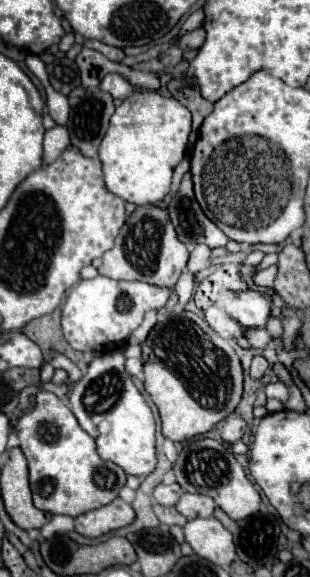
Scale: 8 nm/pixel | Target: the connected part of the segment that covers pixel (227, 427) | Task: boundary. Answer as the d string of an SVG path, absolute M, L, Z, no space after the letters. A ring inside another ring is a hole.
M231 414L231 416L223 422L223 426L221 426L221 436L223 436L223 440L225 440L227 444L233 444L233 442L237 442L237 440L243 438L245 430L247 430L245 420L243 420L241 416Z

